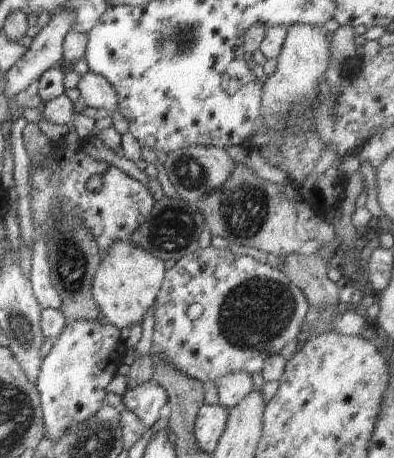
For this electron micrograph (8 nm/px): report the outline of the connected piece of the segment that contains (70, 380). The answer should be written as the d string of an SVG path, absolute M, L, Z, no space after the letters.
M78 320L65 324L43 359L35 384L40 395L47 438L58 442L68 428L99 412L106 399L106 387L117 375L125 350L120 330L110 322L101 324L98 320Z

